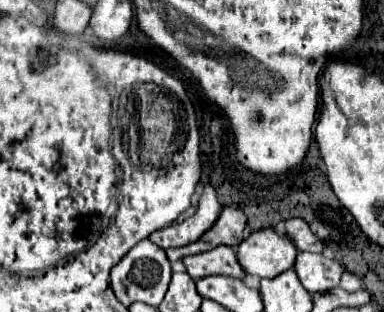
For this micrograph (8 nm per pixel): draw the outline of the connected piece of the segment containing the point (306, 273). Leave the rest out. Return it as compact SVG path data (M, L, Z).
M298 253L294 271L298 273L300 283L304 287L306 285L316 287L316 289L308 289L310 293L324 293L338 287L344 267L338 261L326 259L320 253Z

